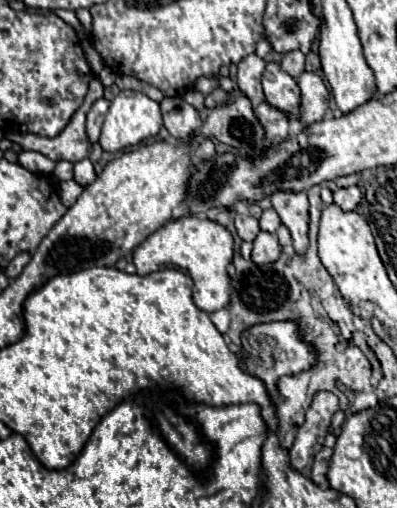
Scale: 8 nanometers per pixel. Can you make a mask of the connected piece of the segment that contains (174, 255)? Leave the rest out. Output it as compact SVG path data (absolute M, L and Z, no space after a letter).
M182 216L170 220L160 230L150 234L136 250L134 250L134 266L136 274L146 276L150 272L162 268L180 268L194 280L192 298L194 304L204 312L220 310L228 304L230 296L230 278L226 266L232 262L234 240L232 234L218 222L212 222L202 216Z

